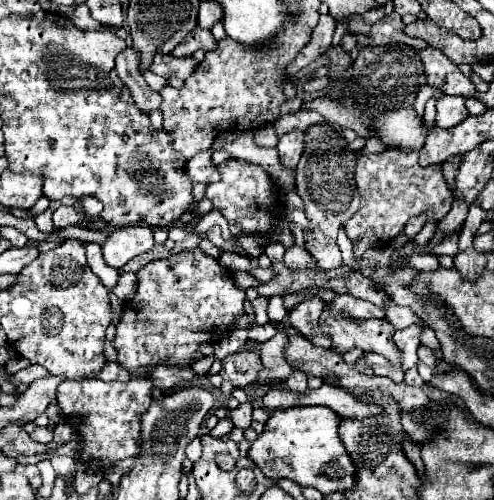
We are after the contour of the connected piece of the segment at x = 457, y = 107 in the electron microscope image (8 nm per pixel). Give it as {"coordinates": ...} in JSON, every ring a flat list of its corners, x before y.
{"coordinates":[[440,97,436,101,436,121,434,125,440,129,450,129,462,123,468,117,468,111,464,107,464,97]]}

